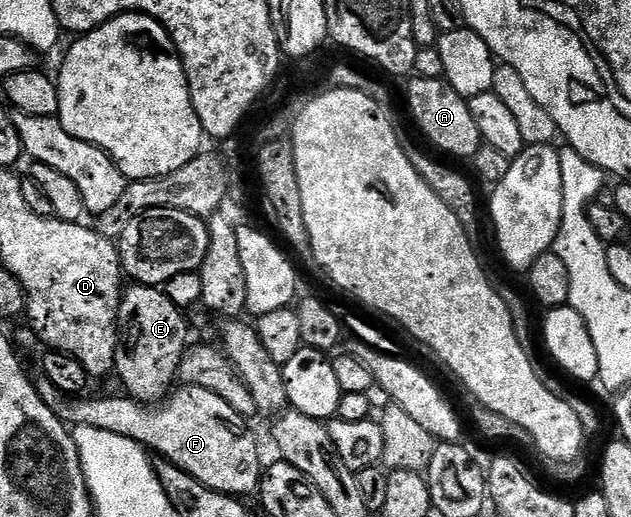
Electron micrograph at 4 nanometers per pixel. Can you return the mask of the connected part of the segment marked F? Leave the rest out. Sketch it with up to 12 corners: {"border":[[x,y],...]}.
{"border":[[204,387],[151,413],[129,396],[40,399],[67,426],[112,431],[204,487],[245,498],[264,472],[247,418]]}

